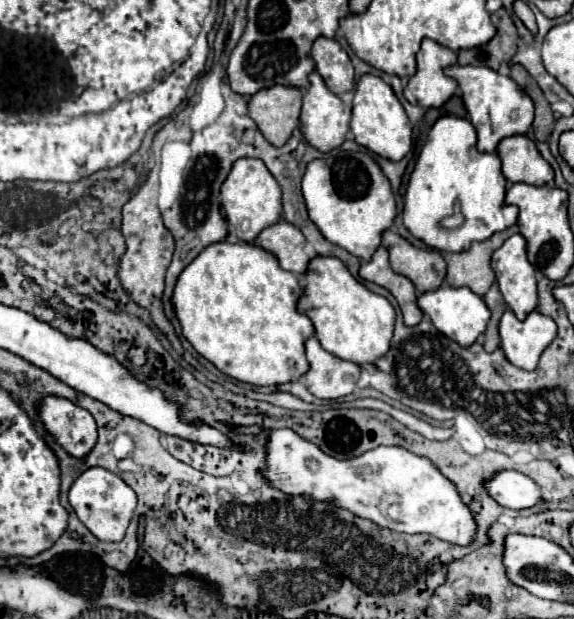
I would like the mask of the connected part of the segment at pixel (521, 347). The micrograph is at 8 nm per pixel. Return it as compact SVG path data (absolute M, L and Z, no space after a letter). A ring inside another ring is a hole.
M507 310L501 318L499 334L507 360L517 368L535 370L539 356L557 336L557 324L537 310L523 322L517 320L511 310Z

